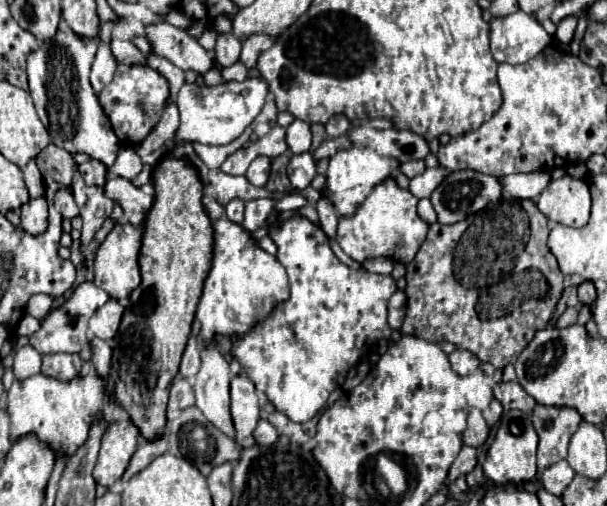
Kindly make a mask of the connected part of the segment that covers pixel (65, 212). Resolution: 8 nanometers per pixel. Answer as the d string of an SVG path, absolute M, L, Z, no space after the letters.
M60 189L60 191L54 195L54 207L58 207L58 213L60 213L64 219L74 219L74 217L80 215L80 207L76 205L72 193L66 191L66 189Z

